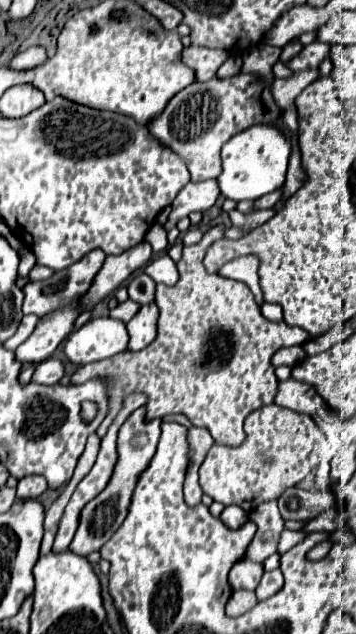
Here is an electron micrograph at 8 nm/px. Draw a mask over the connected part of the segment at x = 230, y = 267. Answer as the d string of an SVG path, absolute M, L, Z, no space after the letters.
M239 257L229 263L225 263L217 273L235 281L247 283L251 293L257 301L261 301L261 289L259 289L259 275L257 275L257 257Z

